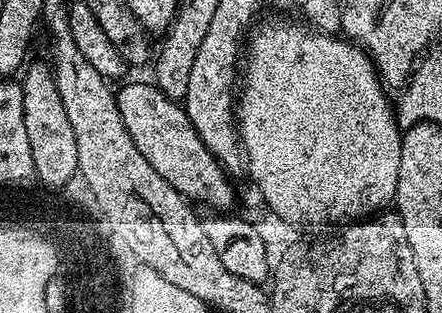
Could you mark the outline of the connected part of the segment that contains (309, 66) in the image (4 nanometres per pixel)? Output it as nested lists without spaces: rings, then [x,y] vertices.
[[[271,20],[263,25],[260,23],[259,32],[258,28],[252,31],[246,41],[241,87],[238,89],[235,105],[235,119],[239,125],[239,142],[245,157],[245,168],[246,171],[251,171],[251,180],[259,187],[259,192],[263,195],[264,202],[271,207],[272,214],[280,216],[285,223],[292,224],[295,228],[327,228],[330,224],[346,226],[384,211],[395,199],[397,170],[401,166],[401,129],[397,112],[392,101],[391,104],[387,101],[388,93],[383,81],[379,79],[379,73],[375,71],[374,62],[358,44],[295,20]]]

